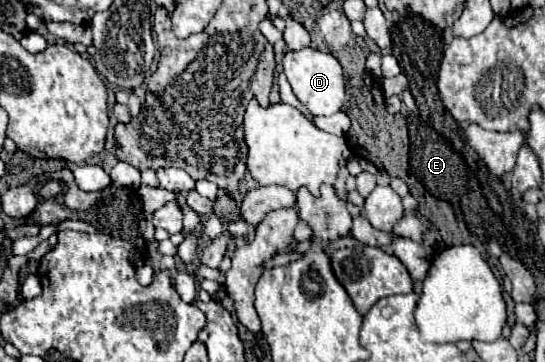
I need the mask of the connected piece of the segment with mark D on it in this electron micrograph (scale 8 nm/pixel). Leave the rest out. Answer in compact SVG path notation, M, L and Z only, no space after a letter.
M313 48L287 52L283 60L283 68L295 96L299 98L299 102L307 106L307 110L313 116L331 116L341 110L343 100L345 100L345 78L343 78L341 64L331 54L325 54Z

